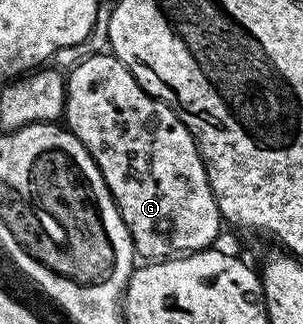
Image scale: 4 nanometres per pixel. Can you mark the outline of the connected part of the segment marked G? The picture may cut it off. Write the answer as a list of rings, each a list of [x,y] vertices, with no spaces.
[[[94,53],[89,55],[83,61],[73,63],[67,71],[65,81],[65,114],[63,123],[67,130],[81,142],[87,149],[87,153],[91,153],[91,157],[95,161],[95,165],[99,169],[99,173],[103,177],[103,181],[107,185],[107,189],[111,193],[111,197],[115,201],[115,205],[119,209],[119,213],[123,217],[123,221],[127,225],[127,229],[133,238],[133,249],[138,256],[142,255],[145,261],[160,261],[170,257],[183,255],[191,251],[203,251],[214,246],[213,243],[217,239],[217,234],[223,228],[223,220],[217,202],[213,196],[211,185],[207,181],[207,171],[205,162],[201,159],[201,154],[197,148],[197,142],[194,141],[192,133],[187,129],[187,125],[183,125],[181,118],[167,106],[163,101],[159,101],[155,97],[151,97],[151,93],[144,91],[139,85],[139,81],[135,81],[135,77],[127,69],[127,65],[123,65],[117,60],[116,55],[106,53]]]

